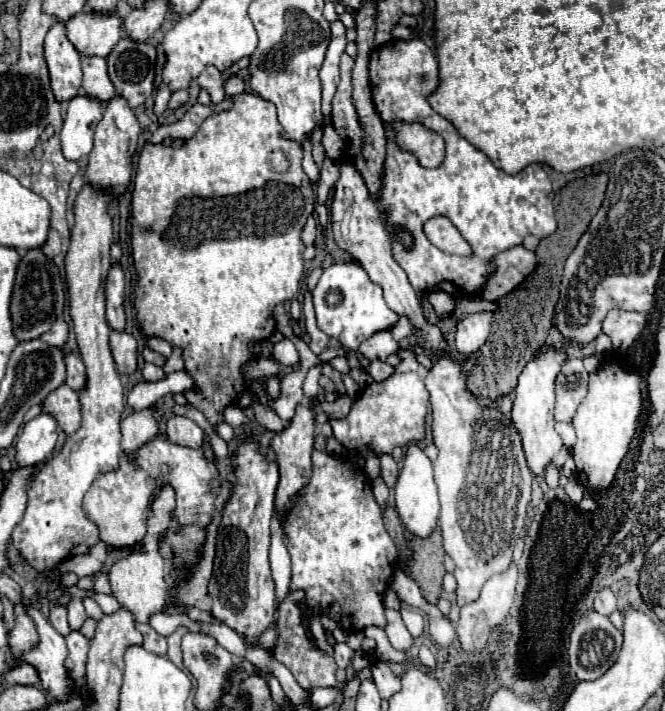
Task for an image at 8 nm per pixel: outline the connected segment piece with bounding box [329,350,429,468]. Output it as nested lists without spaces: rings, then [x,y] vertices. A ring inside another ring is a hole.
[[[401,350],[401,364],[395,368],[395,374],[385,382],[369,384],[361,398],[353,402],[351,412],[341,420],[329,420],[335,438],[347,450],[359,450],[359,456],[353,456],[353,462],[361,468],[367,456],[367,450],[373,448],[377,456],[383,452],[391,454],[395,446],[409,446],[423,440],[425,436],[425,416],[429,406],[429,392],[423,384],[427,368],[423,368],[411,350]]]

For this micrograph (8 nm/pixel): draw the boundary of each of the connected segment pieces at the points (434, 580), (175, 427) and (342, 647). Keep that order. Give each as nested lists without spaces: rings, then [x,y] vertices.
[[[435,528],[435,532],[431,532],[429,538],[413,538],[411,540],[411,548],[413,548],[413,558],[409,562],[409,576],[419,584],[423,596],[429,602],[437,602],[439,594],[441,594],[441,582],[445,576],[445,568],[443,568],[443,538],[439,528]]]
[[[173,416],[167,422],[167,438],[179,446],[187,448],[201,448],[205,442],[203,430],[185,416]]]
[[[335,644],[335,662],[341,670],[345,670],[351,664],[353,650],[347,644]]]

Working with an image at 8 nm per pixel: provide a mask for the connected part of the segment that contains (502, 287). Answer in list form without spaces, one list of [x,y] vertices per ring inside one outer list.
[[[519,244],[515,248],[499,252],[499,256],[493,258],[493,266],[495,268],[491,276],[487,276],[487,282],[479,292],[479,296],[485,300],[499,300],[517,284],[521,284],[537,266],[537,258],[535,252]]]

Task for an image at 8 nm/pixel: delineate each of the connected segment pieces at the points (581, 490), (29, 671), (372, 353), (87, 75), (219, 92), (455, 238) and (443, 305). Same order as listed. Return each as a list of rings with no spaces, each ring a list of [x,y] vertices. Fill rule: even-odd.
[[[569,480],[567,486],[565,486],[565,492],[567,496],[571,498],[571,502],[579,504],[583,500],[583,494],[585,494],[585,486],[581,486],[577,480]]]
[[[19,662],[19,666],[13,666],[7,674],[5,674],[5,682],[11,684],[29,684],[29,686],[39,686],[39,674],[37,670],[27,664],[27,662]]]
[[[387,330],[377,332],[375,336],[367,338],[361,346],[359,352],[367,358],[367,360],[387,360],[391,354],[395,354],[399,350],[399,344],[391,338],[391,334]]]
[[[85,56],[83,58],[83,92],[97,96],[99,100],[107,102],[115,96],[115,86],[107,74],[107,58],[101,56]]]
[[[207,66],[207,68],[199,74],[197,82],[199,82],[199,86],[201,86],[203,90],[209,92],[213,104],[217,104],[217,102],[223,100],[223,96],[225,96],[225,92],[223,92],[223,76],[221,76],[221,72],[219,72],[215,66]]]
[[[437,216],[431,218],[429,224],[425,226],[425,236],[435,244],[439,250],[447,254],[459,254],[459,256],[471,256],[471,246],[467,240],[459,234],[459,230],[451,224],[451,220]]]
[[[433,292],[429,296],[429,302],[433,304],[433,308],[437,310],[437,316],[443,318],[443,316],[449,316],[453,310],[455,310],[455,298],[447,292]]]

